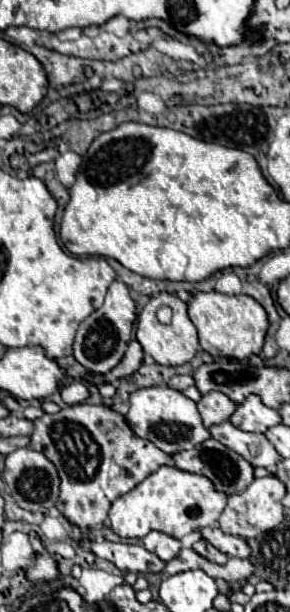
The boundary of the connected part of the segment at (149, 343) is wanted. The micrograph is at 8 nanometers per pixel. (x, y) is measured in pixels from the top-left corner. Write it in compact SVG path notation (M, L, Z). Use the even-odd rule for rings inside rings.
M159 293L159 295L151 297L151 301L143 307L143 311L139 315L139 323L137 323L137 341L141 343L143 351L147 355L151 355L159 365L185 365L187 361L191 361L195 357L195 353L199 349L195 325L187 317L187 305L177 295L171 295L171 293ZM161 305L167 305L173 311L169 325L159 323L159 319L157 319L157 309Z

